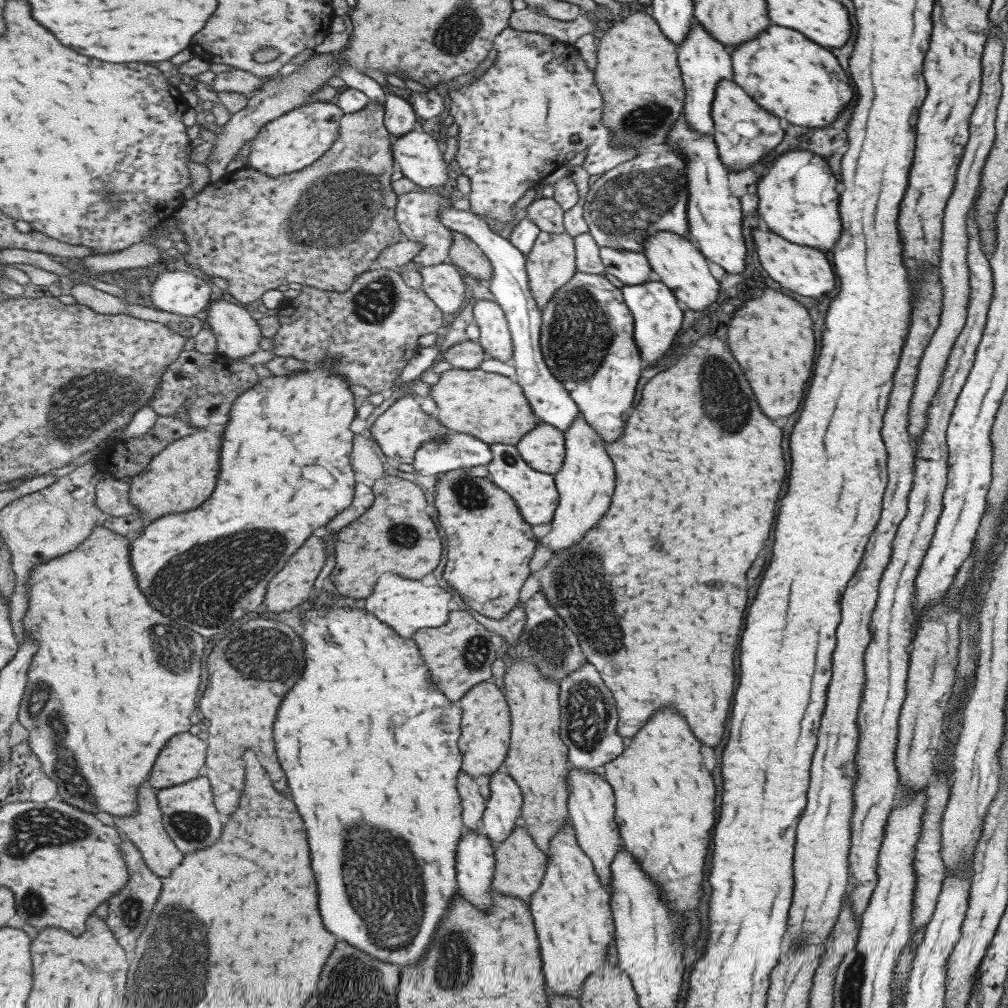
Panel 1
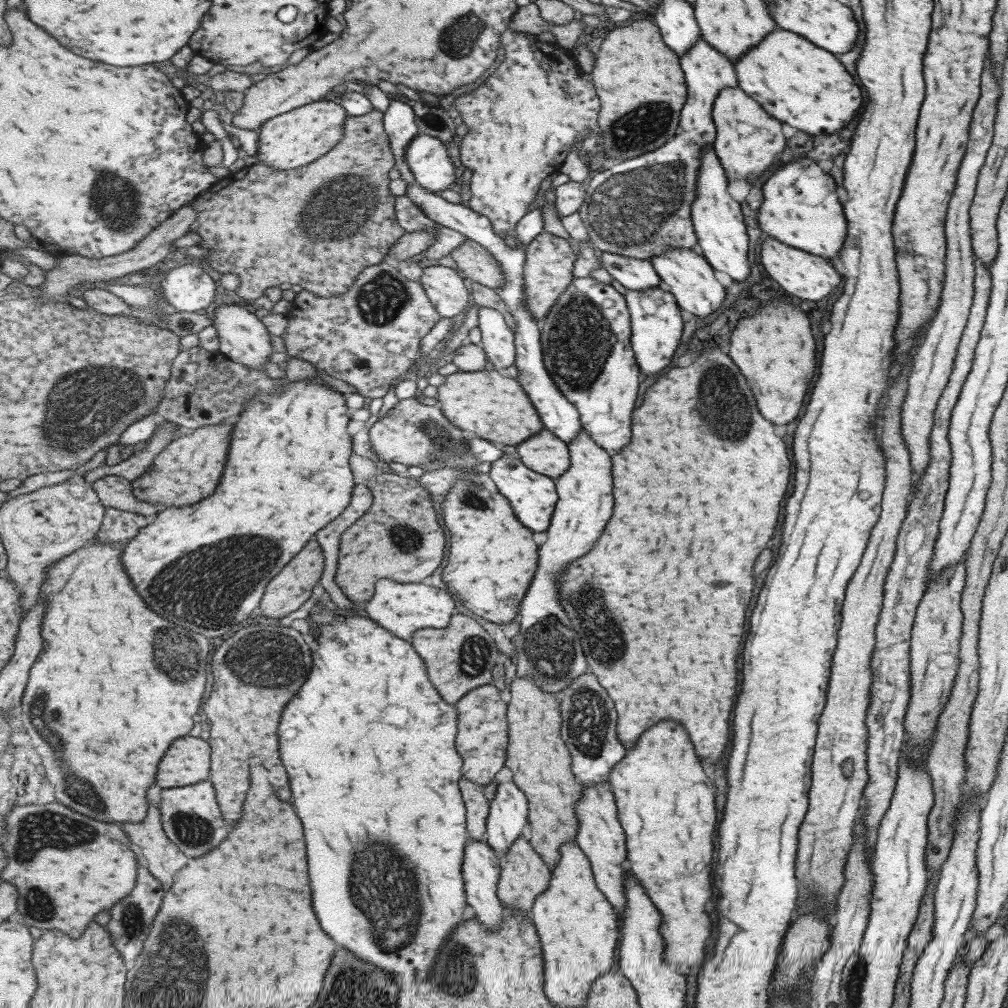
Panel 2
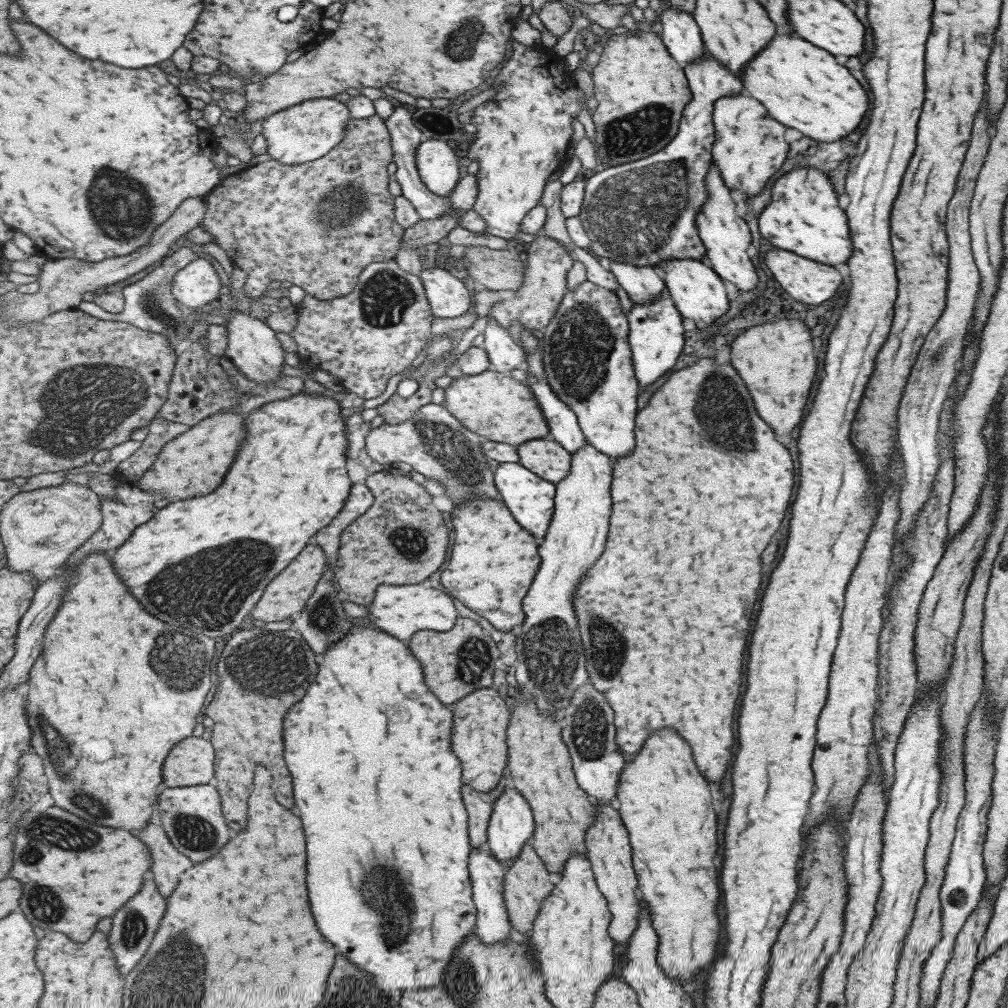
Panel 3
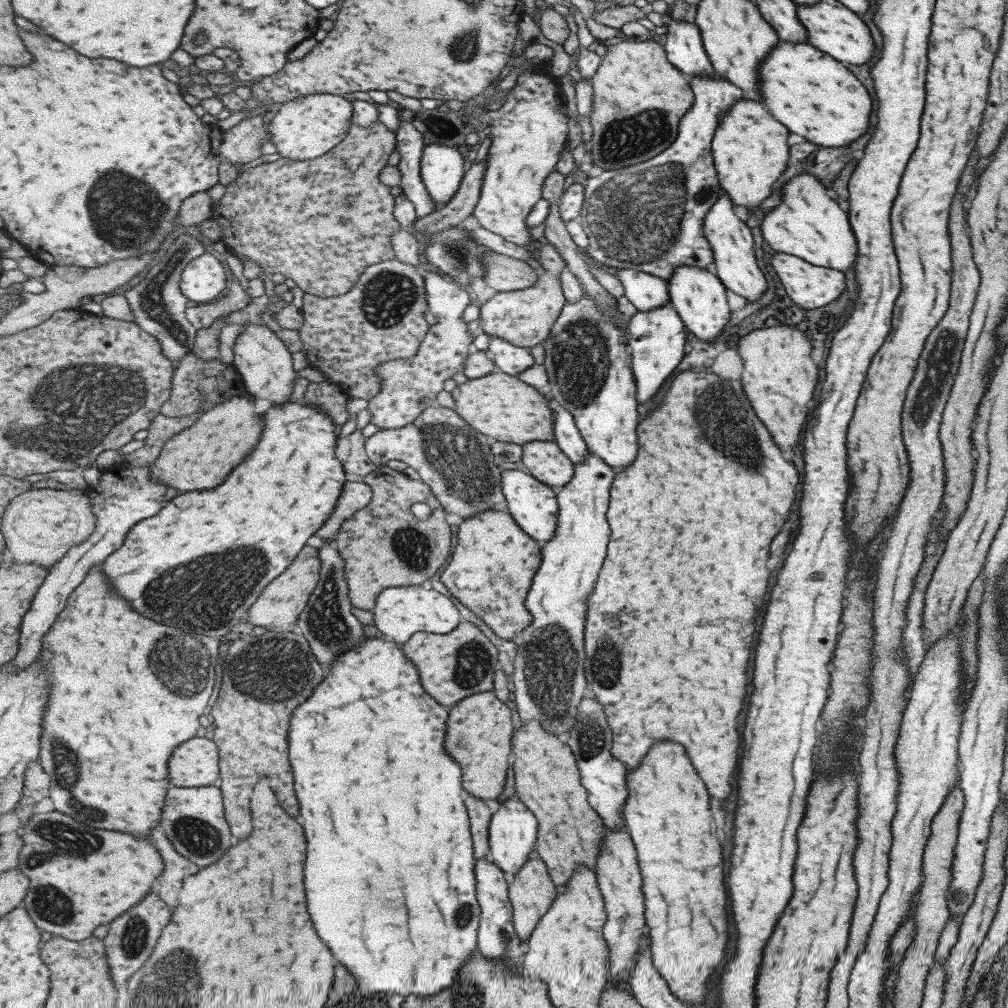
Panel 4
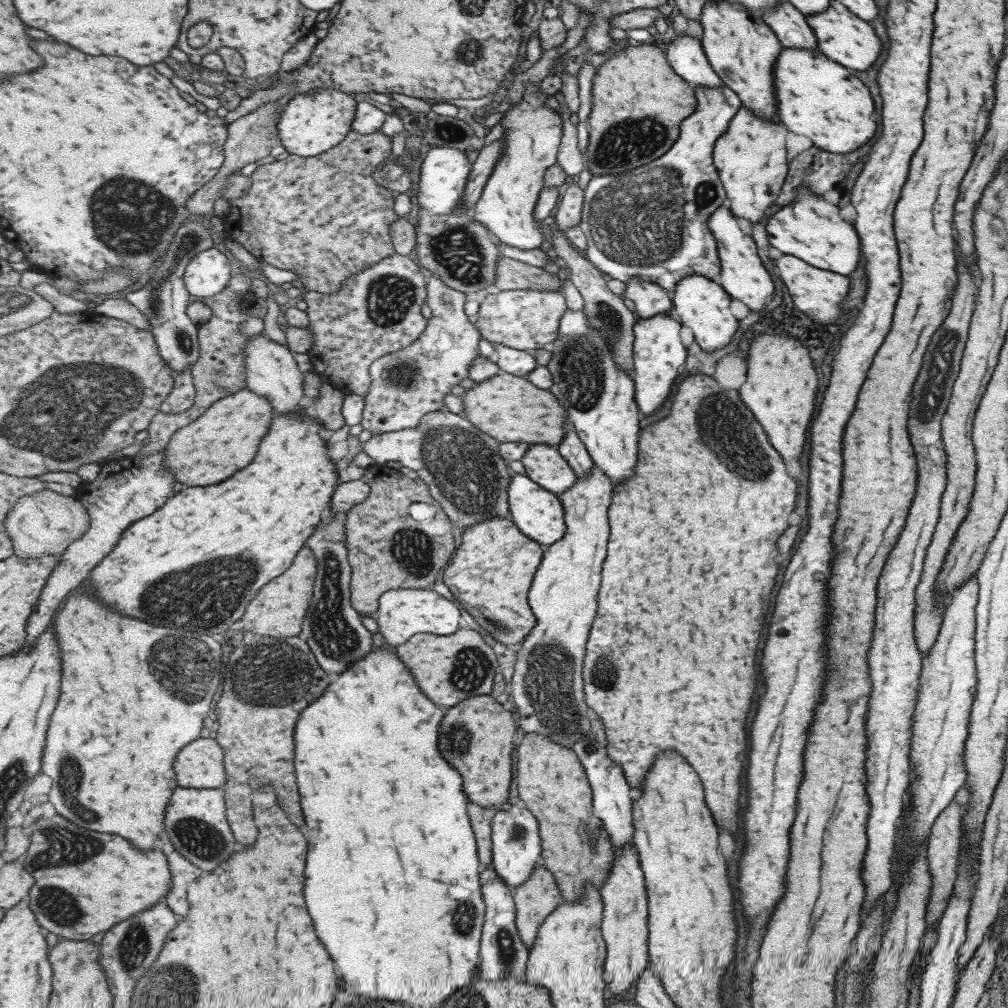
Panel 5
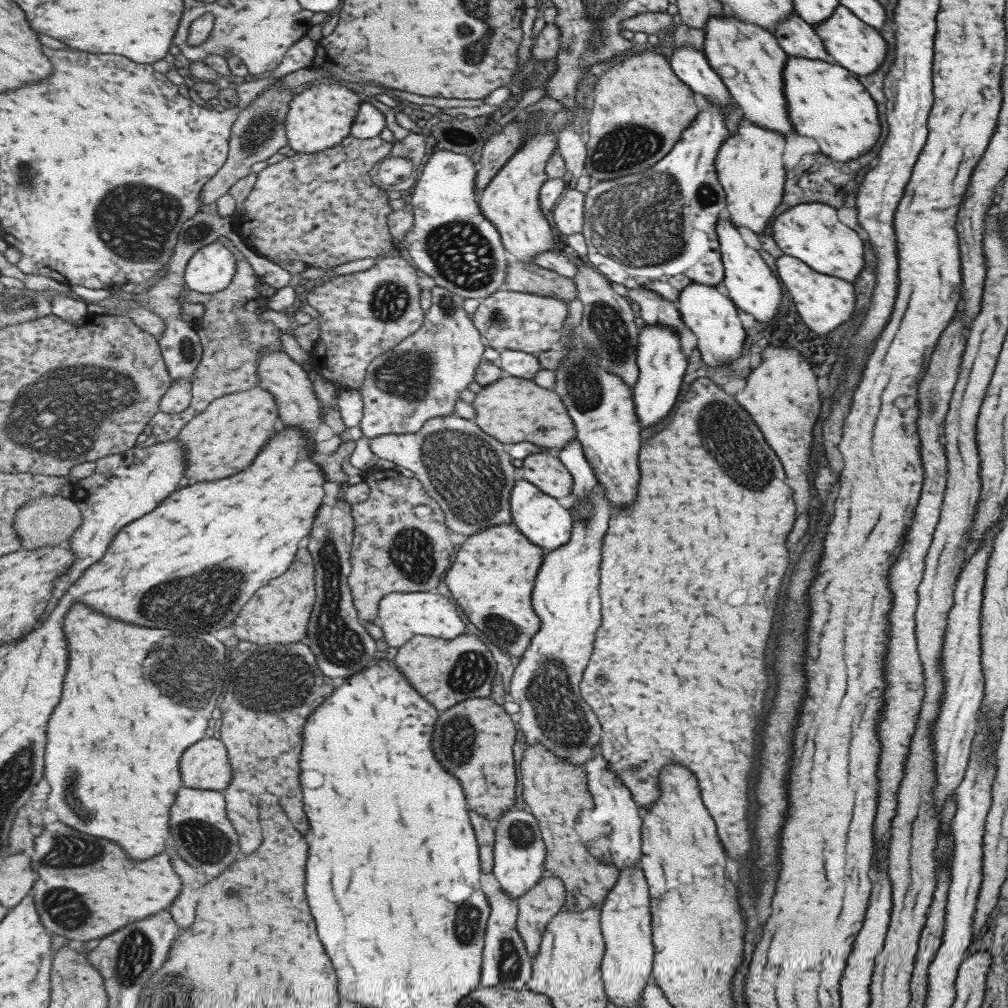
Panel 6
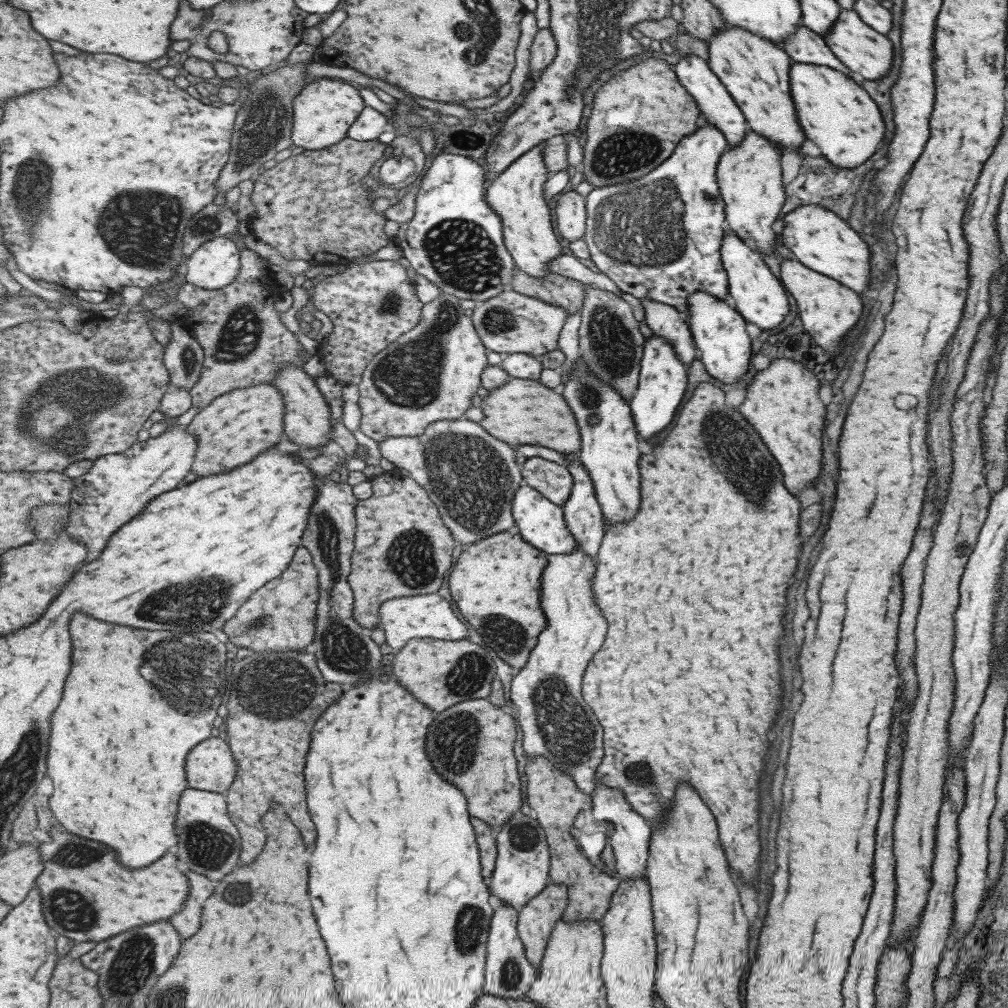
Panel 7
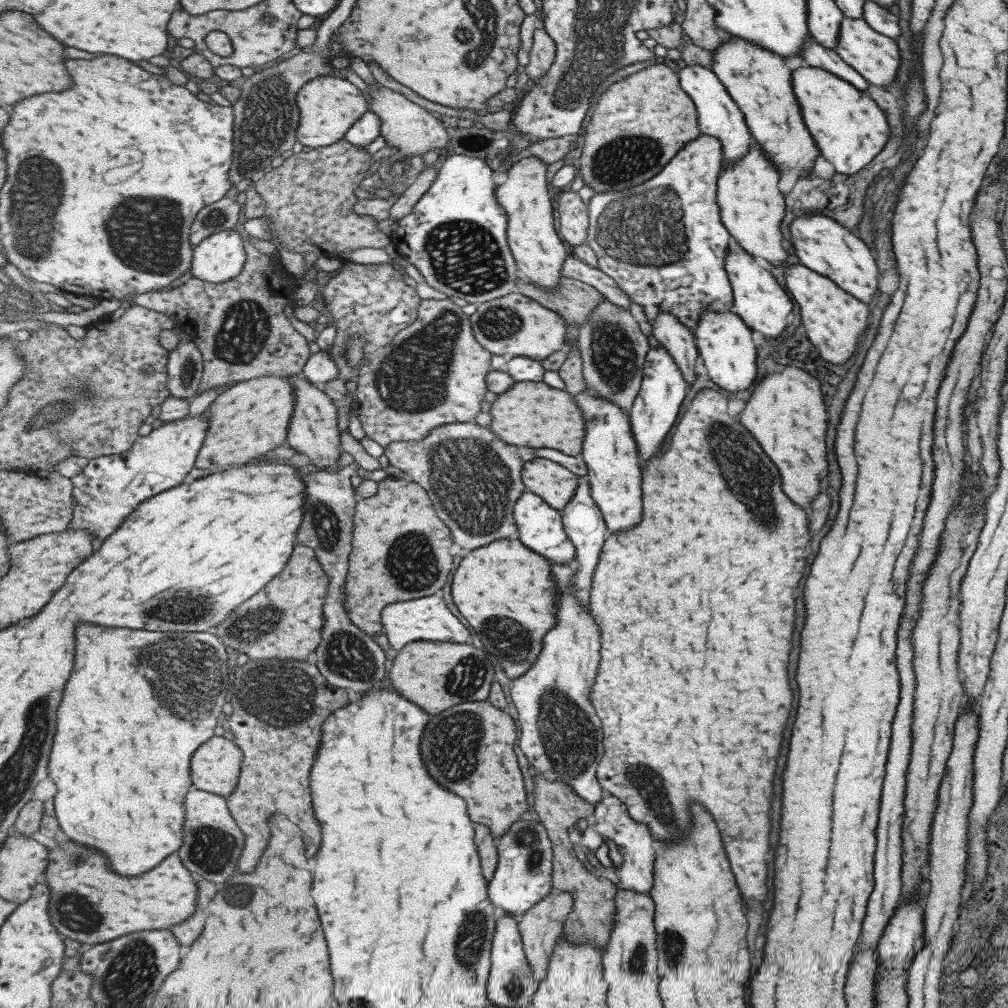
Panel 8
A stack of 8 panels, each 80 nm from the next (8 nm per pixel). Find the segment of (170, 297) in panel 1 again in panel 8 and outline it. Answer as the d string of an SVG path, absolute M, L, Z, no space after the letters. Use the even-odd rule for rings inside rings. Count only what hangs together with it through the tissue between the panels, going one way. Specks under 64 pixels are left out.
M237 230L219 232L194 247L191 273L213 284L227 283L243 272L247 263L246 244Z

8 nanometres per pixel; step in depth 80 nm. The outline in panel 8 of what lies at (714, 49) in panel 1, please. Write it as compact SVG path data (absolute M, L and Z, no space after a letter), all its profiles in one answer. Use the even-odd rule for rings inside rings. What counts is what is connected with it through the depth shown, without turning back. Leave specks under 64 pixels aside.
M700 133L698 137L687 141L681 150L667 162L667 166L663 166L659 170L659 174L655 174L651 180L646 180L641 184L632 185L631 188L621 189L617 194L614 192L601 192L601 194L593 194L591 200L586 205L588 228L585 244L589 246L597 258L597 269L610 276L616 285L627 295L627 298L638 304L643 309L648 324L653 324L654 318L661 312L671 313L676 318L677 324L685 326L687 330L692 331L697 326L699 312L701 309L711 309L712 311L725 312L732 307L732 290L725 266L725 258L729 249L729 233L719 222L719 206L715 202L716 194L716 178L722 169L722 146L718 138Z

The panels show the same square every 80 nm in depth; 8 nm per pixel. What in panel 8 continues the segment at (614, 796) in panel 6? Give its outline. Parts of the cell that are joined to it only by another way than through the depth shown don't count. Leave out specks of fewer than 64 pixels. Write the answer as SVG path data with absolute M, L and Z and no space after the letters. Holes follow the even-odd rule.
M604 792L594 806L594 820L599 823L599 831L603 838L609 838L617 844L619 854L623 858L619 866L619 878L617 878L617 889L634 890L635 892L647 893L652 885L652 864L655 858L652 834L644 824L635 822L627 813L626 808L613 795Z

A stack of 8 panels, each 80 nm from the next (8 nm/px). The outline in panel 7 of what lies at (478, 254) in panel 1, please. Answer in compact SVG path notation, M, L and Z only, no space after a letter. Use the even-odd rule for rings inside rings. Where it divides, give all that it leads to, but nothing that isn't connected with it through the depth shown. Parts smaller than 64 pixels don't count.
M517 268L510 289L525 297L535 297L537 300L546 301L547 304L559 305L567 315L575 311L580 312L584 297L582 283L578 280L551 272L542 277L534 277Z

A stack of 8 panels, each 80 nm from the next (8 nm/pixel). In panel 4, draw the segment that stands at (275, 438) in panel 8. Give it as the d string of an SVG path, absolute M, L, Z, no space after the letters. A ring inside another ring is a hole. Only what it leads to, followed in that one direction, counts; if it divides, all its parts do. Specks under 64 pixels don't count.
M237 394L203 413L201 418L183 432L172 436L154 462L152 480L176 488L179 494L193 490L211 490L241 464L261 438L266 406L246 394Z

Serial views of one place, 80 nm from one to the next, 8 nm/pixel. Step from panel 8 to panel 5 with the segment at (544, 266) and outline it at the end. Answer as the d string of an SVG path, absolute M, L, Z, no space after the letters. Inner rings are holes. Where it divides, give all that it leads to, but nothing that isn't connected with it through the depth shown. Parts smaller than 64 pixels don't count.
M527 83L519 102L509 102L504 106L503 116L498 122L503 128L500 140L505 140L505 151L496 164L494 174L487 181L479 203L474 207L475 220L483 222L483 225L491 230L491 234L503 244L521 250L537 249L543 242L543 236L535 222L535 208L538 196L545 185L546 171L556 163L557 145L562 137L563 120L557 112L545 107L547 98L548 95L541 93L538 86Z

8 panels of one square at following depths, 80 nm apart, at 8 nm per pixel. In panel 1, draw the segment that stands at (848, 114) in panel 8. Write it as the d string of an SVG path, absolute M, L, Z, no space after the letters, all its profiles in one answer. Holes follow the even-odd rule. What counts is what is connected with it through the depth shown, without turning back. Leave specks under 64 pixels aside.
M771 23L762 32L729 50L732 81L762 109L797 127L821 128L833 123L855 92L835 56L790 28Z

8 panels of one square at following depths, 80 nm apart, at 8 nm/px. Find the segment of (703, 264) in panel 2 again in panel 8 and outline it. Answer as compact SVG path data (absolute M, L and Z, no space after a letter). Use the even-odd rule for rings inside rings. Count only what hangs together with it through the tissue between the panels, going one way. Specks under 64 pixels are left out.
M701 309L697 326L691 331L705 374L726 394L741 392L755 382L757 350L751 341L751 330L734 312Z

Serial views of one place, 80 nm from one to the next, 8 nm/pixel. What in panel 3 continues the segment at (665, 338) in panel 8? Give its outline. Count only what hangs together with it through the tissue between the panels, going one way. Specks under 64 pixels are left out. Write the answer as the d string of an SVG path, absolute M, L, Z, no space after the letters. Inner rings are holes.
M609 262L608 270L628 294L632 303L646 303L665 293L663 279L658 269L651 266L627 266Z

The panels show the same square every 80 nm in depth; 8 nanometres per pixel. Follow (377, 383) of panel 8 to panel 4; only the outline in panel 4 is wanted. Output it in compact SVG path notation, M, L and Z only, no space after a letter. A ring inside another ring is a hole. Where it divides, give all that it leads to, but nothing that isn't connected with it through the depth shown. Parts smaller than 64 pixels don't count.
M425 269L426 291L429 311L440 321L431 326L422 342L418 354L410 358L390 360L378 366L382 378L382 391L370 400L368 406L370 422L379 430L398 429L414 423L426 408L439 406L438 394L443 390L445 380L453 378L457 372L464 372L467 357L474 351L473 337L463 318L463 312L472 304L474 297L463 290L458 282L434 269Z

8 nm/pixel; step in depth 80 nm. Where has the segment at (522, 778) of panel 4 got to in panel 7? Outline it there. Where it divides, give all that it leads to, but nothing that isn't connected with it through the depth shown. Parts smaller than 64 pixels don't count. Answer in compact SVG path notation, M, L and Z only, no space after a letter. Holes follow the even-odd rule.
M541 755L529 758L525 764L525 778L527 778L527 806L535 812L535 820L542 825L543 832L549 844L551 855L550 877L553 883L563 884L567 893L567 904L561 918L565 922L589 919L600 922L603 913L609 906L612 892L619 881L613 875L600 871L584 856L576 853L579 850L569 828L581 810L591 808L592 798L581 792L571 775L560 771L554 764Z

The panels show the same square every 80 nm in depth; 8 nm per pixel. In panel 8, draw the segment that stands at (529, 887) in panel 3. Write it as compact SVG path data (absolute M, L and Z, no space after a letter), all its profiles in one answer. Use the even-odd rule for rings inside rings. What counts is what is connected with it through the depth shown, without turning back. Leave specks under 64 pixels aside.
M551 891L550 895L545 895L541 900L535 903L535 908L531 912L525 911L518 922L519 932L522 935L523 952L530 963L535 981L543 980L546 976L546 970L549 966L553 946L555 946L558 936L563 934L564 918L571 912L572 898L567 891Z

